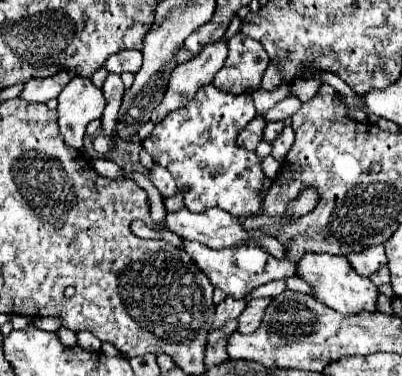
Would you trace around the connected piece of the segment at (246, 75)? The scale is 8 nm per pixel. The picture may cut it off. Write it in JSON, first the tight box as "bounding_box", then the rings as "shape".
{"bounding_box":[214,34,270,94],"shape":[[[236,34],[230,38],[230,54],[224,66],[216,72],[214,86],[230,94],[242,94],[260,86],[262,74],[270,58],[264,48],[254,38],[244,38]]]}

